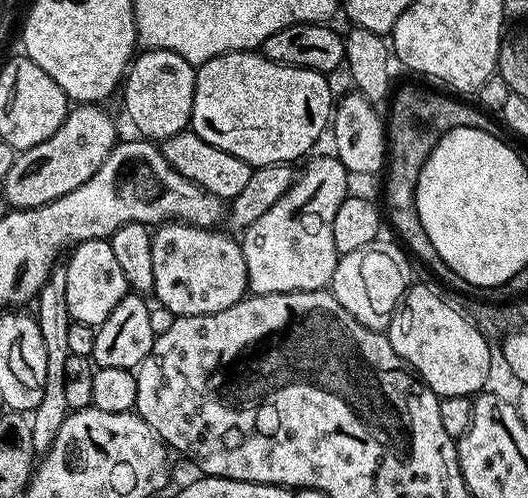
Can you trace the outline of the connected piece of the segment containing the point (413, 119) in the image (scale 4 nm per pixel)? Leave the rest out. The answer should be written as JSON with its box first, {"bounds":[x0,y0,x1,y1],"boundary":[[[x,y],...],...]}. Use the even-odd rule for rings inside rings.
{"bounds":[385,87,495,278],"boundary":[[[405,87],[394,94],[391,99],[393,108],[387,115],[387,174],[385,179],[385,203],[387,223],[393,229],[394,236],[405,242],[405,247],[421,263],[426,263],[439,278],[450,278],[449,266],[435,253],[435,245],[431,245],[431,237],[423,229],[423,221],[419,221],[419,209],[415,205],[415,189],[417,178],[433,151],[434,145],[451,129],[470,127],[493,131],[495,125],[484,110],[476,106],[468,107],[460,103],[452,94],[436,95],[433,91],[424,91],[421,87]]]}

